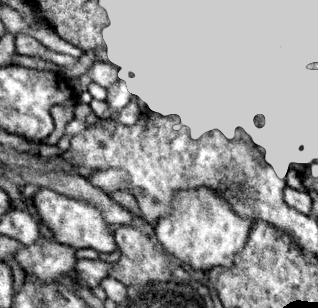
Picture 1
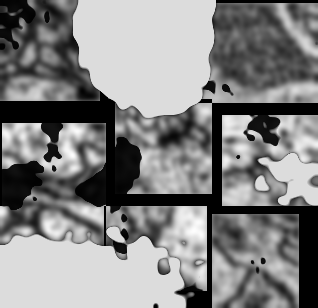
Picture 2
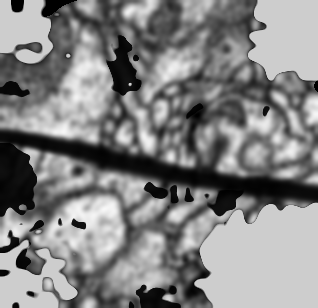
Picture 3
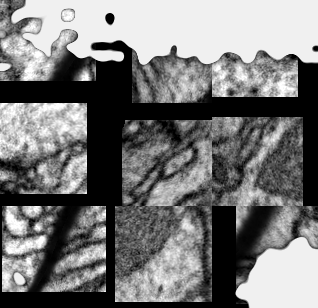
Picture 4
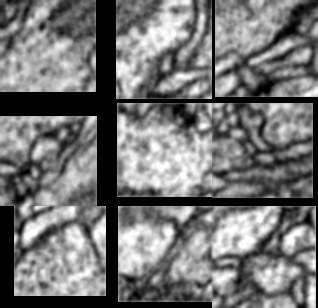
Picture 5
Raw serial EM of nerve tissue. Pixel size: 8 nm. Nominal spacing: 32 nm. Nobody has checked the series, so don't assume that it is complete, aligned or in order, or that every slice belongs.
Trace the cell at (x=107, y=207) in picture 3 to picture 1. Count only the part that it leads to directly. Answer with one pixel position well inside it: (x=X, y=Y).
(x=202, y=234)

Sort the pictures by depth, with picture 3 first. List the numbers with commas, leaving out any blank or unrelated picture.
3, 4, 2, 1, 5

